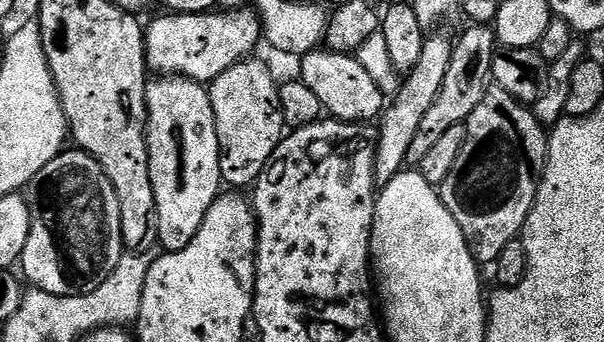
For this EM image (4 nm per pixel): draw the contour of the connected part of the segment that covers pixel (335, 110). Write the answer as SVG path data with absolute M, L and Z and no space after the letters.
M318 48L303 54L298 62L301 80L317 99L321 99L324 110L336 121L358 121L371 123L385 108L385 94L377 87L369 71L359 62L358 56L349 53L333 53Z

